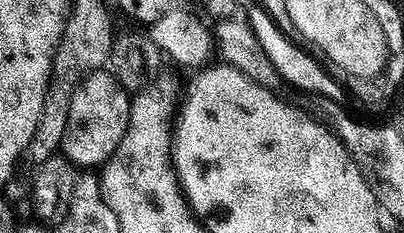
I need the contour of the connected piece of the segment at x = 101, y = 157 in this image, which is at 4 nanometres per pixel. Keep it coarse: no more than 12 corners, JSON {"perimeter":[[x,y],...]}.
{"perimeter":[[91,73],[70,99],[63,156],[103,166],[126,135],[129,90]]}

